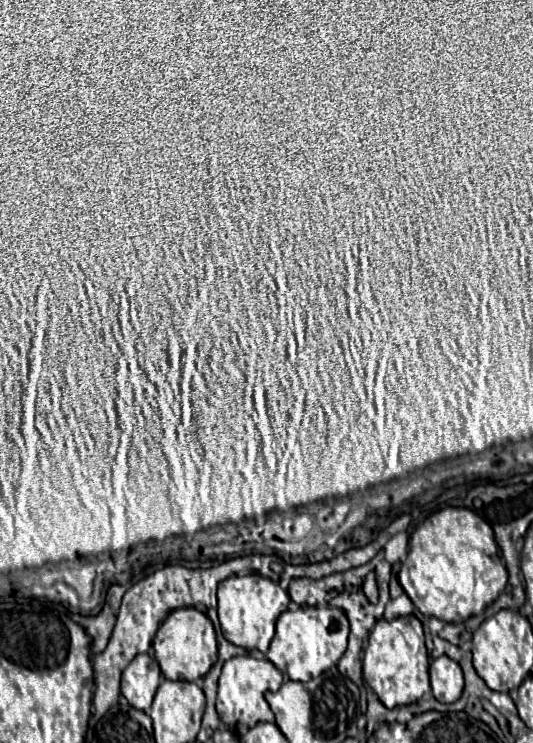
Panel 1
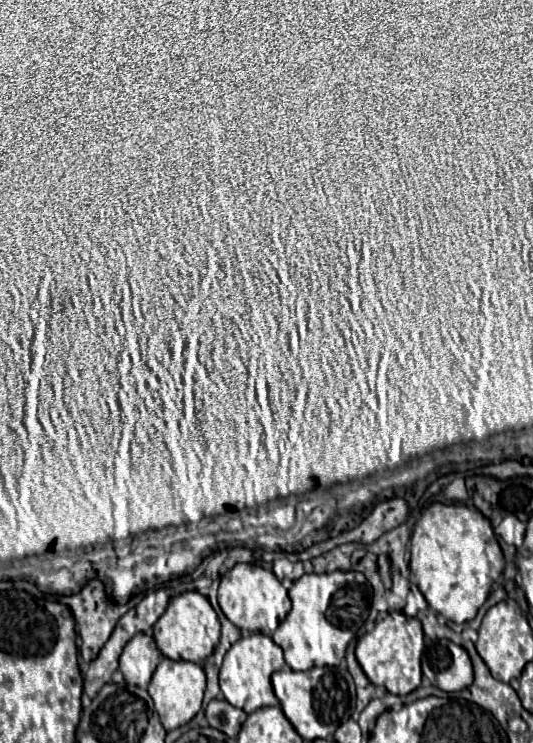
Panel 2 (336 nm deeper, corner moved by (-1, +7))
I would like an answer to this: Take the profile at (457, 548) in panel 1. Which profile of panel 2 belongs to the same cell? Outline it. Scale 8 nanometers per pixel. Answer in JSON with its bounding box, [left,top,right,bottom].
[409,503,505,623]

